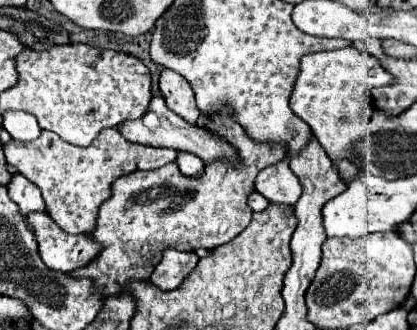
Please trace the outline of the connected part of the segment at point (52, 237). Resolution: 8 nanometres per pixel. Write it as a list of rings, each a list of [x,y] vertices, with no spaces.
[[[31,213],[27,221],[39,241],[43,263],[53,271],[71,273],[91,263],[103,251],[103,245],[91,235],[63,233],[63,229],[47,213]]]

